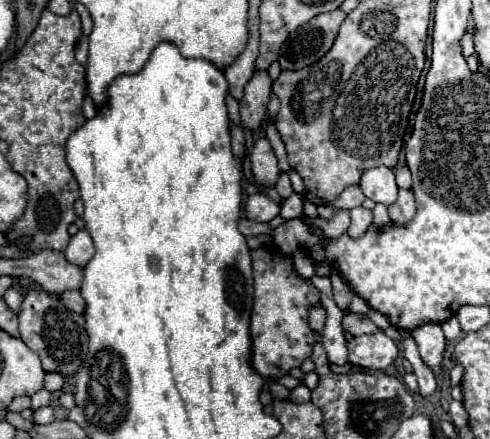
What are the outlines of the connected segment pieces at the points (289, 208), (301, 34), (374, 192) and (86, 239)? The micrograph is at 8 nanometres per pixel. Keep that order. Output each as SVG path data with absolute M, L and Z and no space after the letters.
M293 194L293 196L289 196L285 202L283 202L283 206L281 206L281 218L285 218L285 220L289 220L289 218L297 218L297 216L301 216L303 214L303 198L299 196L299 194Z
M337 8L333 12L315 16L313 20L303 24L285 40L279 54L281 68L299 70L307 64L315 64L321 56L325 56L331 50L343 20L345 12Z
M377 166L369 168L361 174L359 188L367 198L373 202L381 202L385 206L393 204L397 200L397 184L395 184L395 174L391 168Z
M79 230L75 236L71 236L71 242L65 250L65 258L77 266L85 266L95 256L95 246L87 230Z

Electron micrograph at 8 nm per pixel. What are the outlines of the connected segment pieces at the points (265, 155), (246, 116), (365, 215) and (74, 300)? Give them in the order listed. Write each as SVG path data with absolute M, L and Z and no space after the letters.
M259 138L251 152L251 172L261 186L273 186L281 174L277 168L277 156L267 138Z
M255 72L253 80L245 86L245 96L241 98L241 122L255 130L267 118L267 102L271 98L271 84L269 72Z
M363 206L351 208L349 210L349 216L351 216L351 226L349 226L347 234L351 238L359 238L369 228L369 224L373 222L373 210L367 210Z
M79 290L63 292L63 294L61 294L61 302L63 302L71 312L85 314L85 300L83 300L83 296L81 296L81 292L79 292Z

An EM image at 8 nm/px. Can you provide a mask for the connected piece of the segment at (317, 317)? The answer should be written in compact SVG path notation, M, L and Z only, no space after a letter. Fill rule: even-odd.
M321 306L309 308L309 326L313 332L321 332L325 324L325 310Z

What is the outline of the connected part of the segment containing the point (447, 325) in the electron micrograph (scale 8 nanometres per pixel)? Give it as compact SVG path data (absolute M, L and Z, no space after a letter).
M455 318L445 320L445 322L441 324L441 328L443 328L443 332L445 332L445 338L447 338L447 340L455 340L455 338L459 338L459 336L463 334L463 330L461 330L461 326L459 326L459 322L457 322Z

